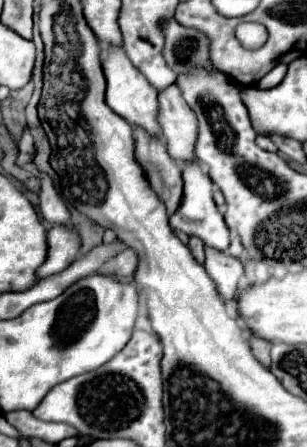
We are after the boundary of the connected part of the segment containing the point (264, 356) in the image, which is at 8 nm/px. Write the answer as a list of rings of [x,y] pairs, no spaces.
[[[250,338],[250,348],[252,348],[252,354],[254,354],[254,358],[262,364],[262,366],[266,366],[266,368],[270,368],[270,342],[262,342],[260,338]]]

